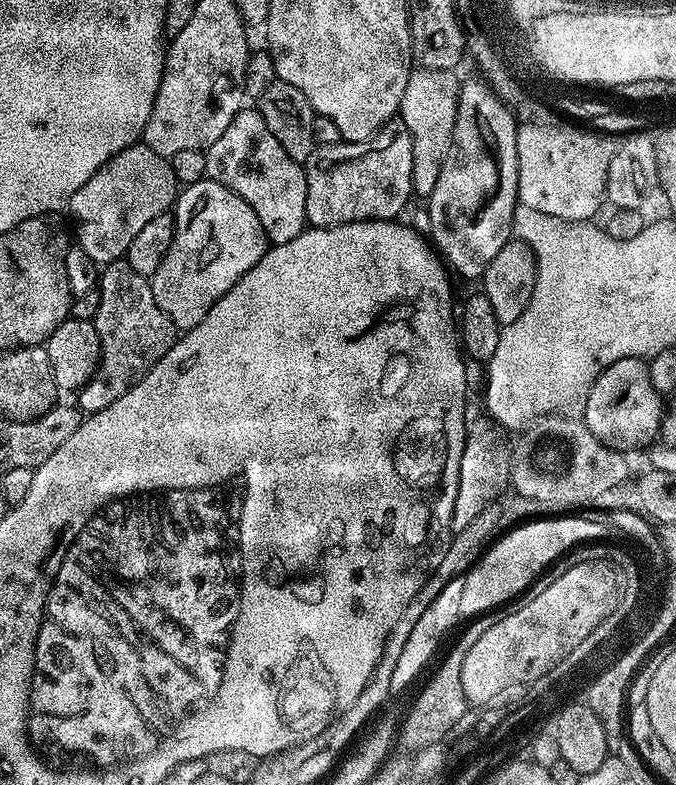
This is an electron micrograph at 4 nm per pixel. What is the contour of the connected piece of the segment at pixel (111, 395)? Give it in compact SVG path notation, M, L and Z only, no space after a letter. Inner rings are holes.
M121 258L103 265L100 273L100 301L94 321L100 339L100 366L91 382L78 393L81 413L106 410L110 402L118 402L168 353L178 339L178 329L154 302L154 290L149 277L138 274L127 259Z

